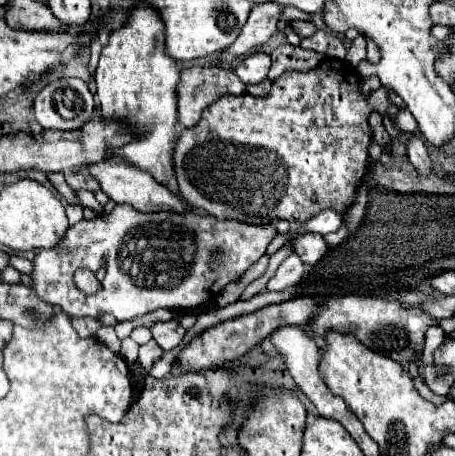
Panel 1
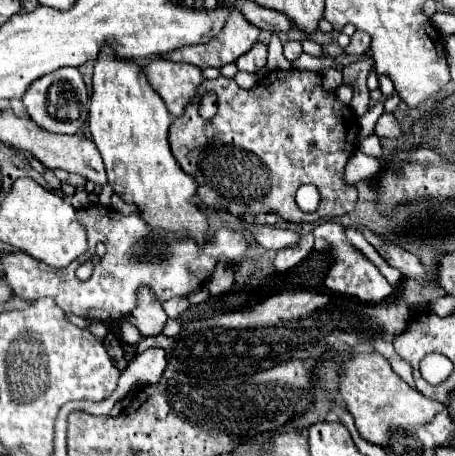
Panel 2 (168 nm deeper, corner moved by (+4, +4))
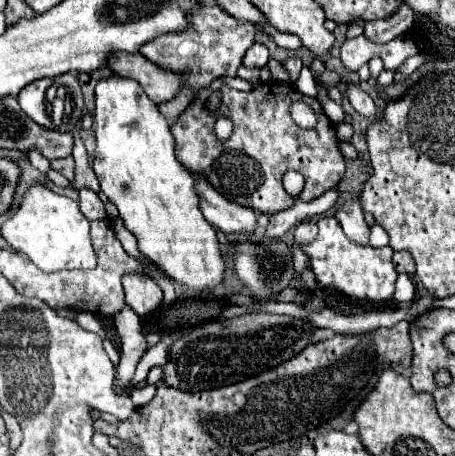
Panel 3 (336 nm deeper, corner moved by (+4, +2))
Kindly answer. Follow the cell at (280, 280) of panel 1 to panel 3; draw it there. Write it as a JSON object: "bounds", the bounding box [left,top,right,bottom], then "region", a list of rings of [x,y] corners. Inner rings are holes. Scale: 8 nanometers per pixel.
{"bounds":[294,222,318,248],"region":[[[302,222],[302,224],[296,226],[296,230],[294,230],[294,244],[296,244],[298,248],[302,248],[302,244],[310,242],[312,238],[316,238],[316,234],[318,234],[318,226],[316,226],[314,222]]]}

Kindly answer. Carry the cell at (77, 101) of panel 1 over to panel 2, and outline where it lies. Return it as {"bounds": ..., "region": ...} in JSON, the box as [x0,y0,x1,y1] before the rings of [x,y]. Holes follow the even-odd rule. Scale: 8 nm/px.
{"bounds":[22,68,88,134],"region":[[[60,68],[38,78],[22,98],[28,116],[44,130],[56,134],[76,134],[88,118],[88,94],[78,68]]]}

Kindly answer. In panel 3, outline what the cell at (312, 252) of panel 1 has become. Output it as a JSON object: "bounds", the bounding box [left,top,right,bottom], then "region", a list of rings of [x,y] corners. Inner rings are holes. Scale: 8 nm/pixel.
{"bounds":[196,180,258,234],"region":[[[196,180],[196,194],[200,196],[200,210],[204,218],[224,234],[232,232],[254,232],[258,218],[252,208],[244,208],[240,204],[232,204],[230,200],[224,200],[212,186],[208,186],[206,180]]]}

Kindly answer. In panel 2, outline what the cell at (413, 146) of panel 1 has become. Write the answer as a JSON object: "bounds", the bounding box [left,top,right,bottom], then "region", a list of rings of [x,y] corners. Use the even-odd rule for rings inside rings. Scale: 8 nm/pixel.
{"bounds":[374,112,402,138],"region":[[[384,112],[384,114],[378,118],[374,132],[376,132],[376,136],[380,136],[380,138],[382,138],[382,136],[394,138],[394,136],[400,136],[400,134],[402,134],[396,118],[394,118],[390,112]]]}

